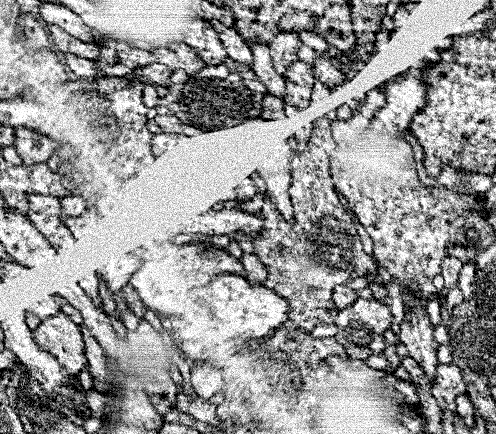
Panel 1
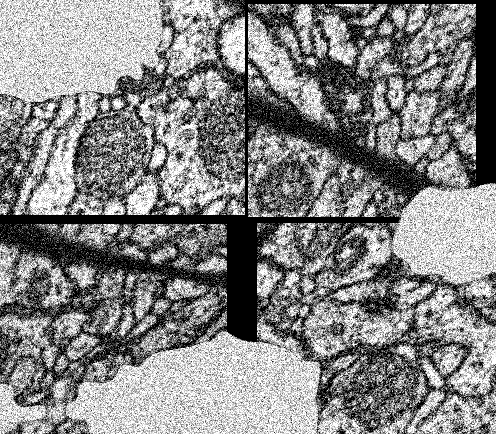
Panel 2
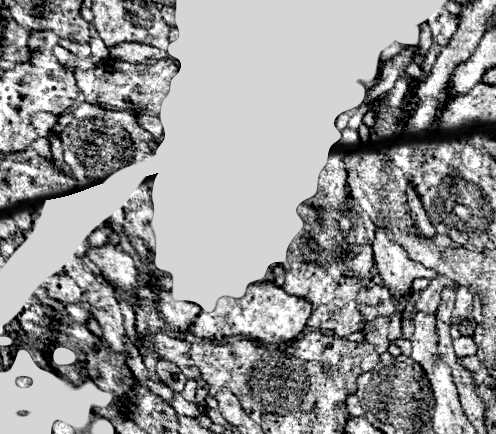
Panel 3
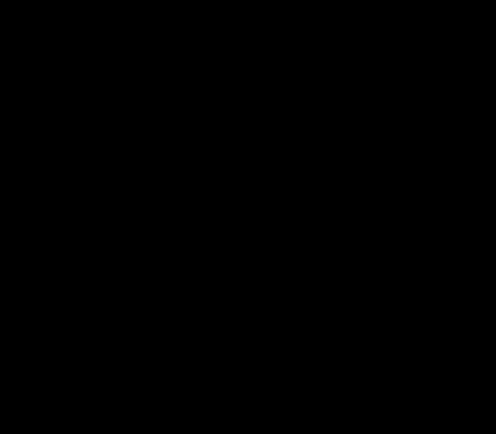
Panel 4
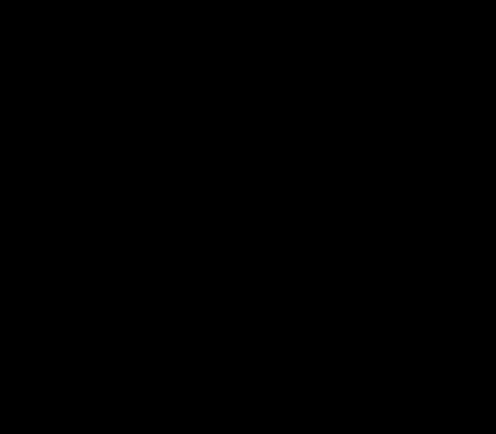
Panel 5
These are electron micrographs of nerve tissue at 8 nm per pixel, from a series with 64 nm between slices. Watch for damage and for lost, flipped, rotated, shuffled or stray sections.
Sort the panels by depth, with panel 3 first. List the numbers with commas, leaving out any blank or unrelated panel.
3, 2, 1

